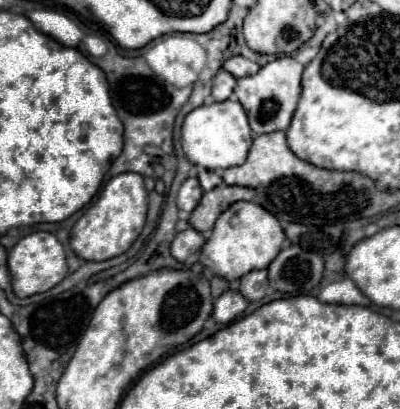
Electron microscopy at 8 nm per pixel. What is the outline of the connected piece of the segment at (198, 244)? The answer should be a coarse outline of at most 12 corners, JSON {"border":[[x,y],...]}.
{"border":[[193,227],[177,233],[171,255],[185,261],[205,245],[203,233]]}

